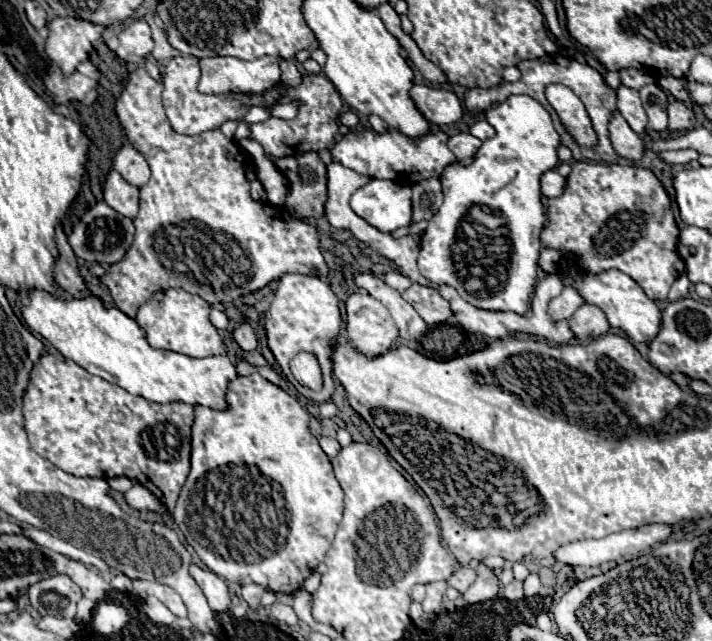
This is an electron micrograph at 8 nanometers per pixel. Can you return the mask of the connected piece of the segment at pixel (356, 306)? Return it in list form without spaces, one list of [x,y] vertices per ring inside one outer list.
[[[366,292],[348,296],[346,330],[352,344],[366,356],[384,354],[398,338],[398,330],[388,310]]]

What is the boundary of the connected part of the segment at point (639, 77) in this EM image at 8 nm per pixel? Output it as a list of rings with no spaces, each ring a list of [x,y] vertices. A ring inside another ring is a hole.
[[[628,68],[620,70],[620,78],[622,78],[622,84],[632,90],[640,90],[644,84],[654,82],[654,78],[650,74],[644,74],[640,70],[628,70]]]

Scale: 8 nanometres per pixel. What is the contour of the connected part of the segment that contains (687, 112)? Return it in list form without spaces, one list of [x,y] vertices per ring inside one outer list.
[[[678,100],[668,104],[668,130],[670,132],[686,132],[686,130],[692,130],[694,124],[696,124],[696,116],[692,108],[684,106]]]

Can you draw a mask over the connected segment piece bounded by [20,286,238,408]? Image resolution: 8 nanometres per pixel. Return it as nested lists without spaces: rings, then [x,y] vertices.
[[[58,288],[54,292],[46,290],[30,290],[24,298],[24,304],[20,304],[20,312],[24,322],[30,330],[38,332],[42,338],[46,338],[64,358],[74,360],[78,366],[82,366],[86,372],[104,378],[106,382],[112,382],[130,394],[142,396],[152,402],[186,402],[186,404],[202,404],[212,408],[224,408],[224,390],[232,378],[236,378],[236,368],[228,360],[226,354],[222,356],[210,356],[210,358],[188,358],[184,354],[172,352],[172,350],[156,350],[146,342],[144,330],[138,326],[136,320],[128,318],[124,312],[120,312],[116,306],[106,306],[98,296],[88,294],[86,298],[74,298],[66,294],[66,290]]]

